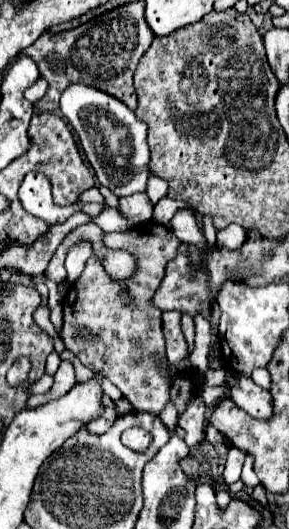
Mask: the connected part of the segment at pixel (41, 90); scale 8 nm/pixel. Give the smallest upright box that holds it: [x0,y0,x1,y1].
[25,78,47,102]

